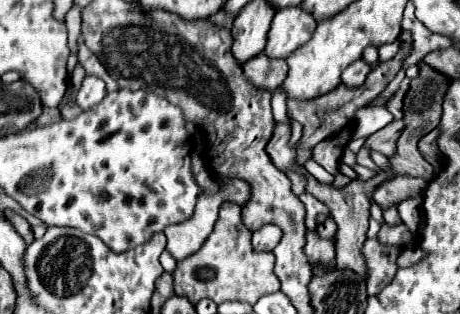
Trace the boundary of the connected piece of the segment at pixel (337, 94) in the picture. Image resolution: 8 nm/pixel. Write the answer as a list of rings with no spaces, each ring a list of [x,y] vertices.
[[[403,31],[403,33],[401,33],[401,41],[403,41],[403,47],[399,49],[399,53],[397,53],[393,59],[389,59],[389,61],[379,63],[377,67],[373,67],[371,73],[369,73],[369,77],[367,77],[367,81],[365,81],[361,87],[357,87],[357,89],[347,89],[345,85],[339,85],[339,87],[335,87],[335,91],[329,91],[327,95],[321,95],[319,99],[309,99],[307,103],[299,103],[299,101],[295,101],[295,99],[287,99],[287,113],[289,113],[289,117],[297,119],[297,121],[303,125],[303,137],[301,137],[297,149],[295,149],[295,151],[297,151],[297,163],[299,163],[299,165],[305,165],[305,161],[311,159],[311,149],[313,149],[321,139],[325,139],[325,137],[337,133],[347,121],[351,121],[351,119],[355,117],[355,111],[357,111],[357,109],[369,105],[381,91],[385,91],[385,87],[387,87],[387,85],[393,81],[393,77],[399,73],[399,69],[401,69],[401,65],[403,65],[403,59],[411,53],[411,43],[413,43],[411,33]]]

